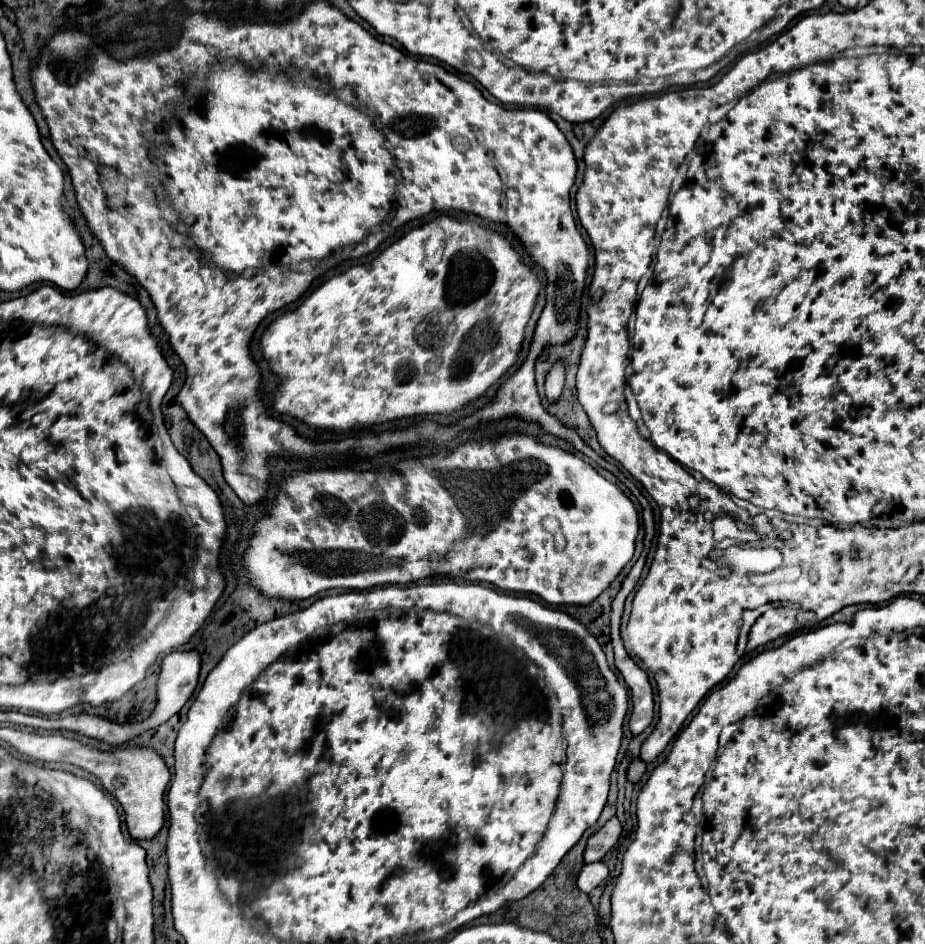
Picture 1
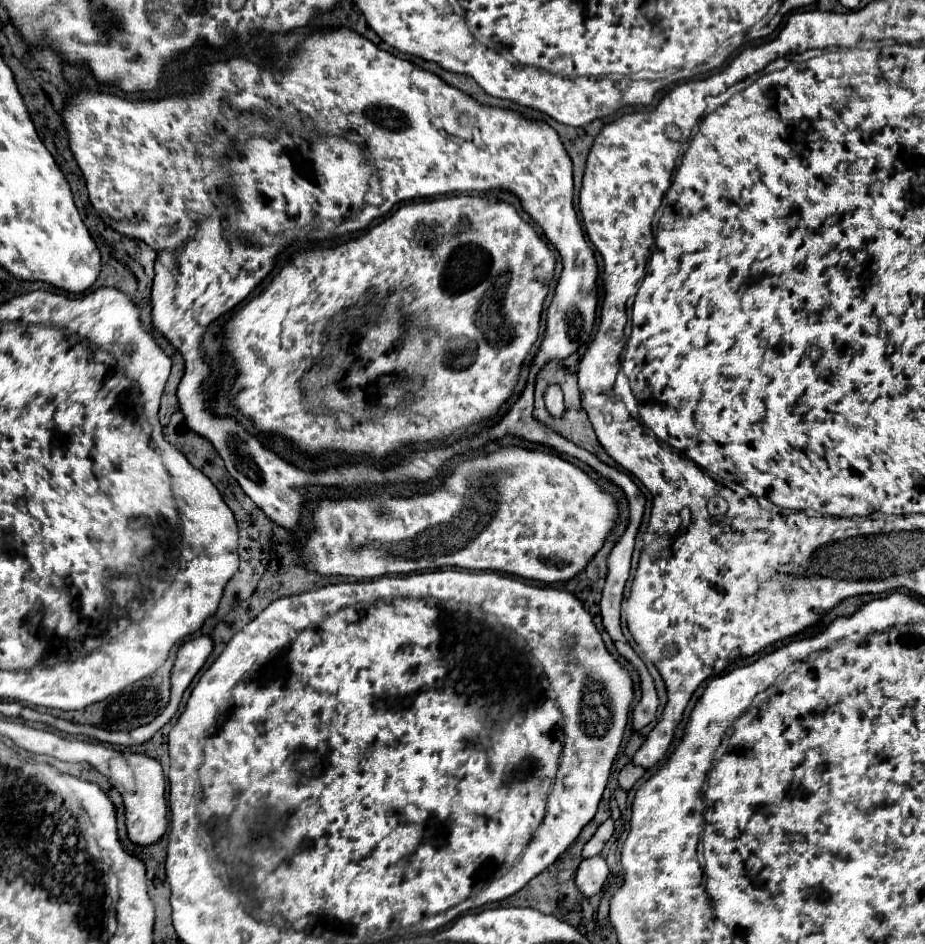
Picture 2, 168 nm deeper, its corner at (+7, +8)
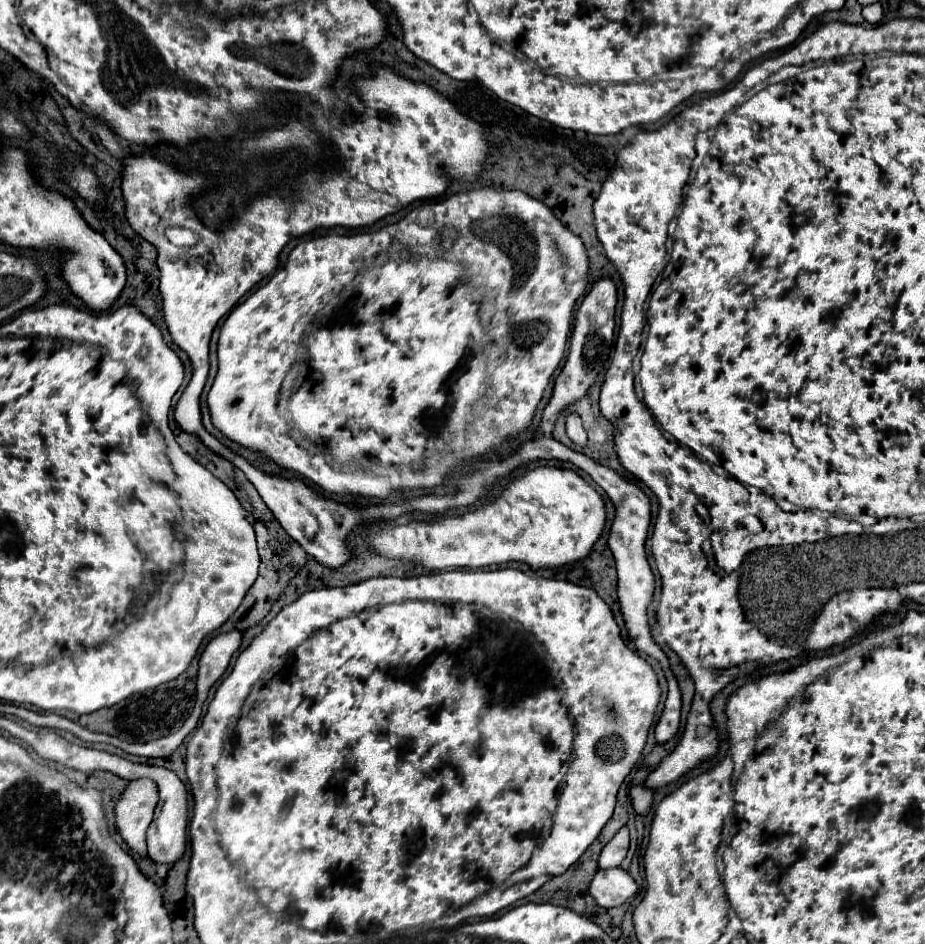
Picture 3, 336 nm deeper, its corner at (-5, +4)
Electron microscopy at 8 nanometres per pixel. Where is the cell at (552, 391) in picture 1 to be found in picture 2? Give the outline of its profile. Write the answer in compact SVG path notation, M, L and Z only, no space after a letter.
M551 383L545 391L545 405L549 409L549 413L553 417L559 417L563 411L565 411L565 405L563 405L563 393L561 393L561 387Z

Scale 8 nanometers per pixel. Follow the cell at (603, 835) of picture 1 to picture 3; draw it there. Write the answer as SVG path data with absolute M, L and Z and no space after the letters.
M621 827L617 835L603 847L601 857L599 857L599 869L619 867L627 855L627 849L629 849L629 829Z

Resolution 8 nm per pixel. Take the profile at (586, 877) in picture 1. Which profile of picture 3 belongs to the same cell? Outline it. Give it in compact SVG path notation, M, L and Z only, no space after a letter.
M617 867L607 871L597 871L589 891L603 909L611 909L623 905L631 895L635 895L637 883L631 879L627 871Z

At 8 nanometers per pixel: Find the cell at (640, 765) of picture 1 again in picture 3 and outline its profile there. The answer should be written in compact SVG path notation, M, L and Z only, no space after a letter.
M635 785L631 789L631 801L633 801L633 809L639 815L647 815L649 809L651 809L651 805L653 805L653 791L645 789L643 785Z

